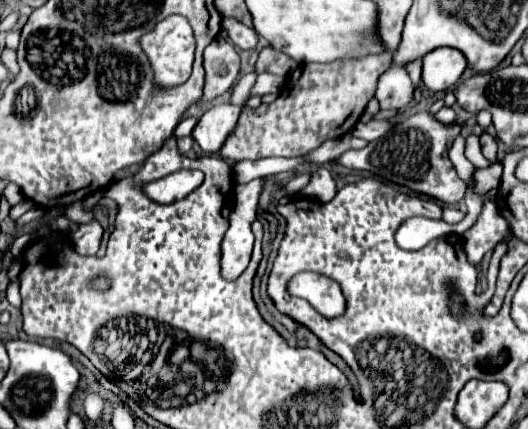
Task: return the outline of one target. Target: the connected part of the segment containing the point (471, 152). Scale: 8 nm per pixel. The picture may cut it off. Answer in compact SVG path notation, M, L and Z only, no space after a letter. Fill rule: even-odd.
M468 135L468 137L466 137L466 151L464 151L464 155L466 155L466 159L468 159L474 167L478 167L478 169L490 165L490 163L484 159L484 155L480 153L480 145L478 145L478 137L476 137L476 135Z

